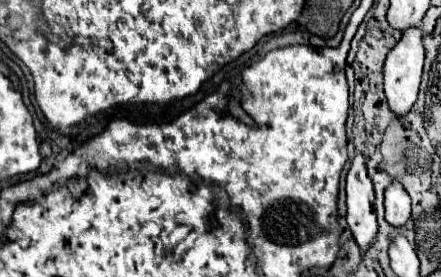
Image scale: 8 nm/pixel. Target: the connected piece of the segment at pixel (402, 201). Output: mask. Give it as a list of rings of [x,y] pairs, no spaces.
[[[391,182],[385,188],[385,220],[391,226],[401,228],[409,220],[409,216],[411,216],[411,198],[407,196],[407,192],[399,182]]]

